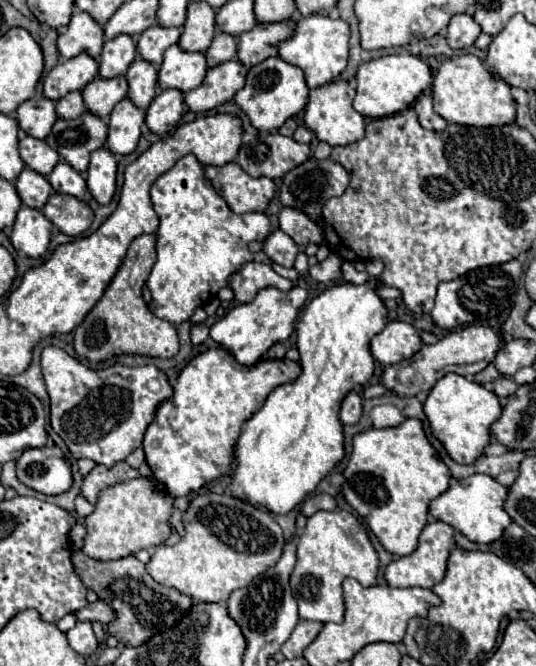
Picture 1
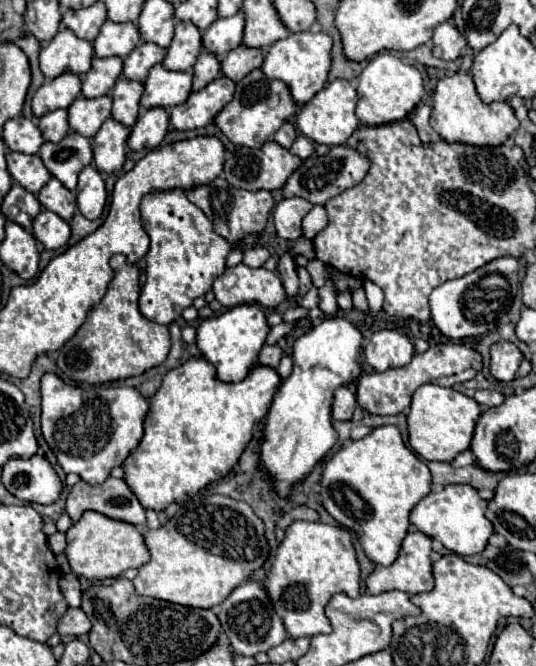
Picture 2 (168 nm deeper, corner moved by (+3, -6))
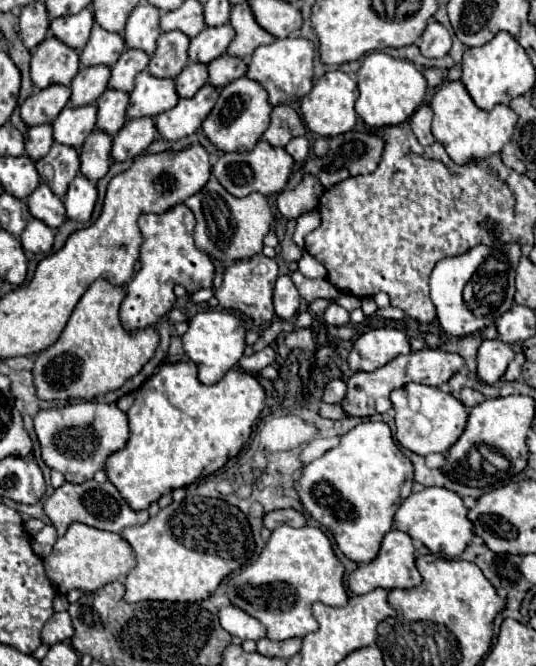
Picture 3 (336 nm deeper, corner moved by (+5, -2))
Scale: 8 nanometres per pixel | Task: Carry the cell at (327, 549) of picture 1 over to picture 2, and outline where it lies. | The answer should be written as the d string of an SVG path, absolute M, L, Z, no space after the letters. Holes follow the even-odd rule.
M293 522L285 530L277 554L265 572L265 592L269 594L277 616L283 620L289 638L329 634L331 624L325 616L325 606L337 592L359 596L359 564L355 558L351 534L345 528L321 522Z

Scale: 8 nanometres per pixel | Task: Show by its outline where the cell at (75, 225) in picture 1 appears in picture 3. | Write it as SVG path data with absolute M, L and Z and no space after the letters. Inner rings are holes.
M33 218L33 220L29 220L25 232L21 234L21 244L27 252L39 254L39 252L49 252L51 250L53 238L55 238L53 228L49 228L43 220Z

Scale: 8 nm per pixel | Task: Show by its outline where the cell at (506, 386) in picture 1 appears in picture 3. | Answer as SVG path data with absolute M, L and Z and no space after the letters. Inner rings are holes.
M465 388L465 390L461 392L461 402L463 402L465 406L469 406L469 408L473 408L473 406L485 402L485 400L487 400L487 398L485 398L481 392L471 390L471 388Z

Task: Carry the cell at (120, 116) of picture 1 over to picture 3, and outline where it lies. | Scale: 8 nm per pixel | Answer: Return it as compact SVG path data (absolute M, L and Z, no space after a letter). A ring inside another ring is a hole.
M99 128L89 134L89 138L85 140L85 144L81 148L81 154L79 154L81 156L81 174L83 176L97 182L107 174L107 170L113 162L111 142L113 142L113 138L107 132L99 130Z

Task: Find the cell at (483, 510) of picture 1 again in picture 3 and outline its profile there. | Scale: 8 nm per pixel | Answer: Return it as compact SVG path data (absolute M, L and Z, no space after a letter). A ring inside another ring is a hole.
M433 486L411 494L401 504L401 508L395 514L395 528L407 532L413 540L421 540L431 552L449 558L459 558L471 542L471 538L475 536L475 524L467 518L467 512L469 508L463 504L463 498L457 492L443 486Z

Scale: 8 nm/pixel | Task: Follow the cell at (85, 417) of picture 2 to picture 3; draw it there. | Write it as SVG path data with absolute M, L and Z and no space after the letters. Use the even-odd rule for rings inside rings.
M85 400L39 410L35 416L35 432L45 464L53 470L59 470L67 482L77 484L93 480L93 474L105 468L105 460L113 452L121 450L131 434L127 414L119 410L115 402L107 404L99 400Z

